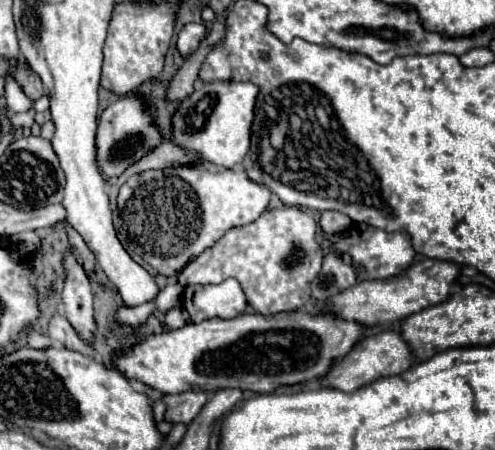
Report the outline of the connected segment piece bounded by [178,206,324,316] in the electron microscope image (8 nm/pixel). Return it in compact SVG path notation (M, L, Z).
M280 206L274 210L266 210L260 218L246 226L238 226L228 230L214 246L204 250L196 260L192 260L182 274L178 274L178 284L190 286L190 284L218 284L224 282L228 276L236 278L248 298L248 304L258 314L278 314L278 312L290 312L302 308L310 298L310 282L316 278L320 266L322 266L322 248L316 242L318 222L302 212L298 206Z

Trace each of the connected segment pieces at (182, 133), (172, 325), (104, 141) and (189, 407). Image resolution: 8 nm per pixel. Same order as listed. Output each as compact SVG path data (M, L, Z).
M206 82L202 88L196 86L194 94L184 98L178 112L174 114L172 126L174 126L174 140L178 146L198 152L204 160L232 168L234 164L240 164L250 150L250 126L254 122L254 98L258 96L258 86L252 82Z
M172 308L172 310L166 312L166 316L164 316L164 324L166 324L168 330L178 330L178 328L182 328L186 322L188 322L188 314L186 314L186 310L182 310L182 308Z
M136 92L124 98L118 98L116 102L104 108L98 120L98 130L96 130L98 168L102 176L120 176L124 174L126 168L130 168L134 162L144 158L148 152L156 150L162 142L164 142L164 136L158 130L158 120L154 118L146 96Z
M190 390L190 392L174 394L174 396L164 396L164 402L168 406L166 420L190 424L194 420L194 416L202 410L206 400L208 400L208 394L202 390L198 390L198 392Z

